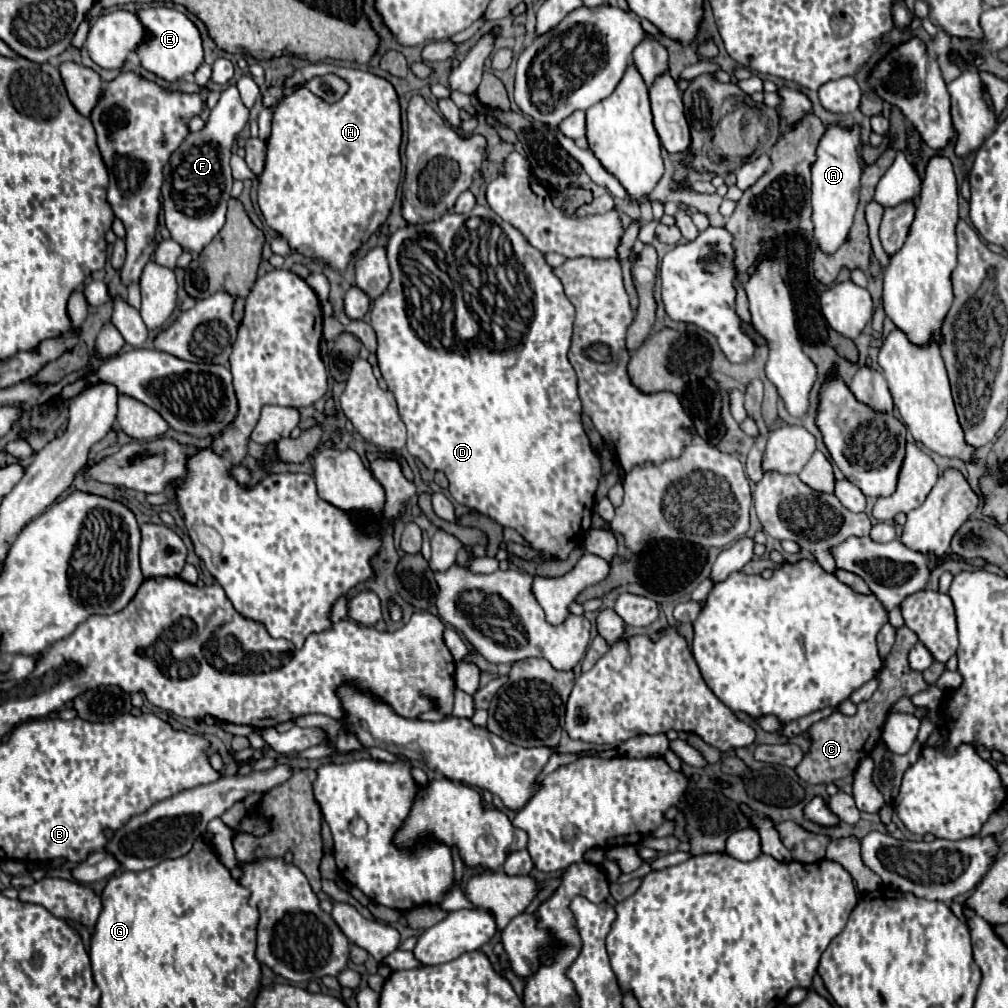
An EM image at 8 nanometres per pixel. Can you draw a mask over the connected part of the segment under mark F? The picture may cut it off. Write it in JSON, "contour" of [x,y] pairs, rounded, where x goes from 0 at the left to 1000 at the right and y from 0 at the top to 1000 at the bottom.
{"contour":[[[233,83],[219,91],[215,105],[207,111],[203,127],[188,131],[184,141],[170,153],[168,165],[162,167],[160,202],[164,210],[164,224],[170,236],[188,250],[199,250],[223,222],[223,208],[229,196],[229,153],[235,135],[247,119],[247,109],[237,97]]]}

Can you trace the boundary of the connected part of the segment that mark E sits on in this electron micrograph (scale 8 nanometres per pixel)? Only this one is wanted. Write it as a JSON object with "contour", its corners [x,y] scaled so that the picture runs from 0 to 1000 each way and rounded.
{"contour":[[[144,8],[136,12],[142,26],[148,30],[148,40],[136,48],[136,56],[140,65],[154,75],[174,81],[182,79],[186,73],[191,73],[201,63],[201,48],[199,48],[199,34],[195,26],[178,10],[174,8]]]}

